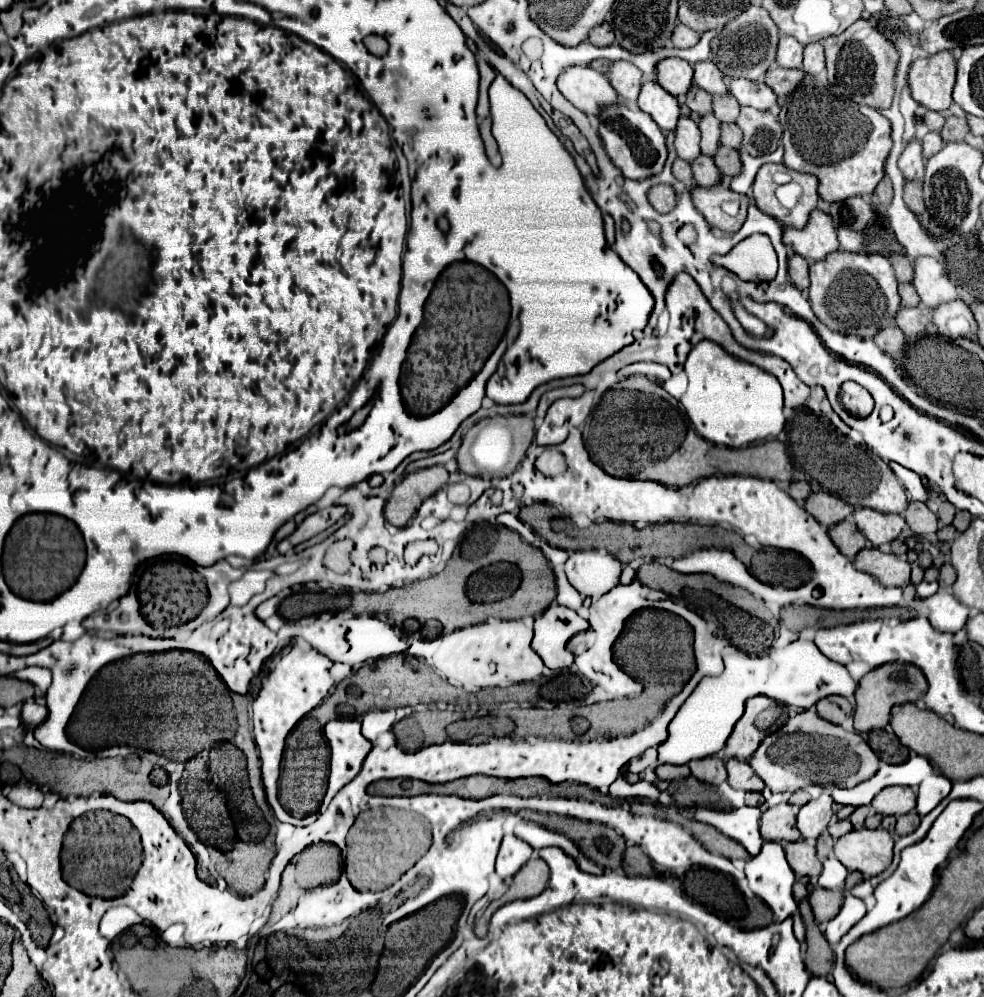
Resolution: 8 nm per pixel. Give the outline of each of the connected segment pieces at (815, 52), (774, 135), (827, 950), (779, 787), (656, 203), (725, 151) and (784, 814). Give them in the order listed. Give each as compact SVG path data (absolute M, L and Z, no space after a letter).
M821 42L805 46L803 70L811 76L817 76L821 70L825 70L825 54L823 54L823 44Z
M741 106L737 126L743 132L741 146L751 156L763 156L777 150L781 140L781 124L769 110Z
M807 900L799 902L799 912L805 922L805 942L807 942L805 968L809 970L811 976L827 976L833 968L833 950L829 942L823 938L823 932L815 926Z
M775 732L763 740L763 744L753 754L751 762L757 776L767 784L771 792L795 792L811 784L825 786L833 784L839 788L851 788L859 782L871 778L877 772L879 758L869 748L869 744L857 732L845 732L839 736L821 736L821 734L783 734Z
M657 184L653 186L649 192L647 192L647 198L651 202L651 206L657 210L657 212L671 212L675 208L675 190L667 184Z
M719 146L719 148L717 148L717 154L713 156L713 162L715 162L715 166L719 168L719 172L725 174L725 176L735 176L735 174L739 174L739 166L741 166L741 162L739 162L739 152L733 150L733 148Z
M779 804L775 806L775 816L767 822L767 830L763 830L763 840L779 842L787 836L787 832L795 826L795 812L791 804Z

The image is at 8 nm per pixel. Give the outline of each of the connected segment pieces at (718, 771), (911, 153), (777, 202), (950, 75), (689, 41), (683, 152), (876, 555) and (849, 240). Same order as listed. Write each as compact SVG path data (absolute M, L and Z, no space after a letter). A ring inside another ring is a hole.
M709 756L709 758L701 758L701 760L691 760L689 762L691 774L707 784L721 784L727 780L727 770L725 770L725 762L719 760L717 756Z
M911 140L907 144L907 148L903 150L903 154L899 158L899 170L903 172L905 180L917 180L917 182L923 180L925 162L923 162L919 140Z
M763 164L755 176L755 182L753 182L753 200L757 204L757 208L769 216L773 216L775 220L779 220L783 226L793 226L793 228L803 228L809 220L809 212L813 208L817 208L817 200L819 200L819 194L817 194L817 178L811 176L811 174L801 174L801 172L795 172L795 170L789 170L785 168L783 164ZM775 172L787 172L791 174L793 180L785 186L778 186L773 180L773 174ZM776 190L785 191L784 196L778 196ZM790 190L794 190L795 197L790 196Z
M949 52L921 56L911 64L907 80L915 102L929 110L947 110L953 102L955 58Z
M679 22L679 24L675 26L675 32L671 34L671 42L673 42L673 46L677 46L677 48L689 48L689 46L693 46L695 42L699 42L699 34Z
M681 116L679 122L677 122L677 128L675 128L675 150L677 150L677 156L687 160L687 162L693 162L701 154L699 140L701 140L699 126L691 118L683 118Z
M877 548L861 550L855 556L855 568L875 576L885 586L901 586L903 588L909 584L909 578L903 578L903 576L911 574L909 562L903 562L899 556L885 554ZM857 558L859 558L859 566L857 566Z
M837 228L837 238L839 238L839 248L849 250L849 252L861 252L863 250L863 234L855 232L851 228Z

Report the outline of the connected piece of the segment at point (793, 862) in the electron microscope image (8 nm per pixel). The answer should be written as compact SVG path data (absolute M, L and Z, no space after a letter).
M799 840L799 842L785 844L785 856L795 876L809 876L813 880L819 878L821 862L815 854L815 846L811 846L809 842Z

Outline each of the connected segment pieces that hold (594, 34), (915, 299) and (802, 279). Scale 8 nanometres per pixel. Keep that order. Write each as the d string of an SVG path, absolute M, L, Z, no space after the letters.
M607 22L595 26L595 28L589 32L589 42L595 44L595 46L609 46L609 44L613 44L611 26L609 26Z
M899 284L899 296L901 296L901 306L919 306L919 296L913 288L913 284Z
M793 254L789 256L789 264L787 264L787 274L791 278L791 282L799 288L799 290L807 290L809 288L809 264L805 258Z

